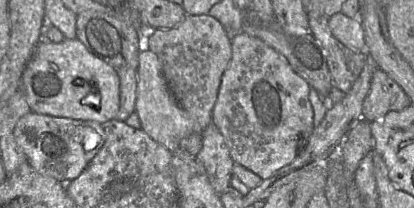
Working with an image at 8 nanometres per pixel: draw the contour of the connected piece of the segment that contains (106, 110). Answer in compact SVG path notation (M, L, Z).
M77 38L54 43L42 39L21 76L21 89L31 111L55 117L105 124L117 118L120 109L120 79L116 69L94 55Z

